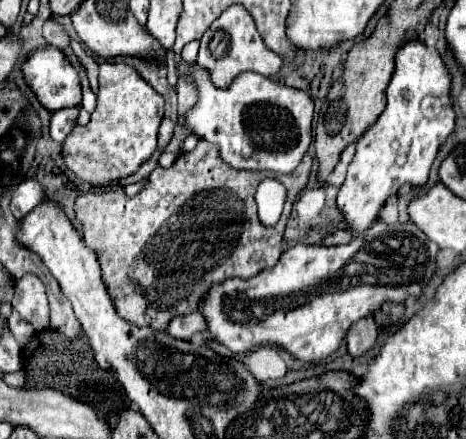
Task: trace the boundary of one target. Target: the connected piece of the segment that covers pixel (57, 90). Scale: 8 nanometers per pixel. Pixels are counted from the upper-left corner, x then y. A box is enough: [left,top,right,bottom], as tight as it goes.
[21,46,81,112]

